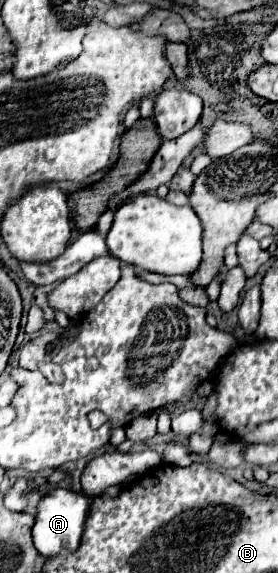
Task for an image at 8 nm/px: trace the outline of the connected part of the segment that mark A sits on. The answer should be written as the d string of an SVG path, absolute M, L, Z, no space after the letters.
M52 489L50 493L46 493L40 503L38 503L38 513L36 513L36 523L32 527L32 537L34 537L34 545L36 549L44 555L56 555L62 549L76 549L80 545L80 537L84 531L84 519L88 515L88 503L92 499L76 493L76 491L68 491L68 489Z

